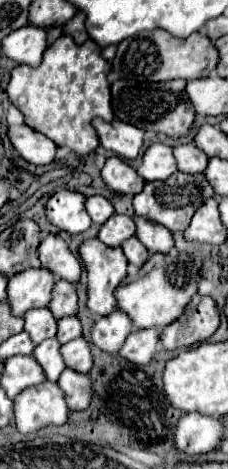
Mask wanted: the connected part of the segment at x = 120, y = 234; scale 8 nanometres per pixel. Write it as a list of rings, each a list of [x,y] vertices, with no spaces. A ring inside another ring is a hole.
[[[113,214],[101,228],[97,238],[101,242],[105,242],[107,246],[121,246],[127,238],[131,238],[135,234],[135,222],[129,216],[121,216],[121,214]]]

